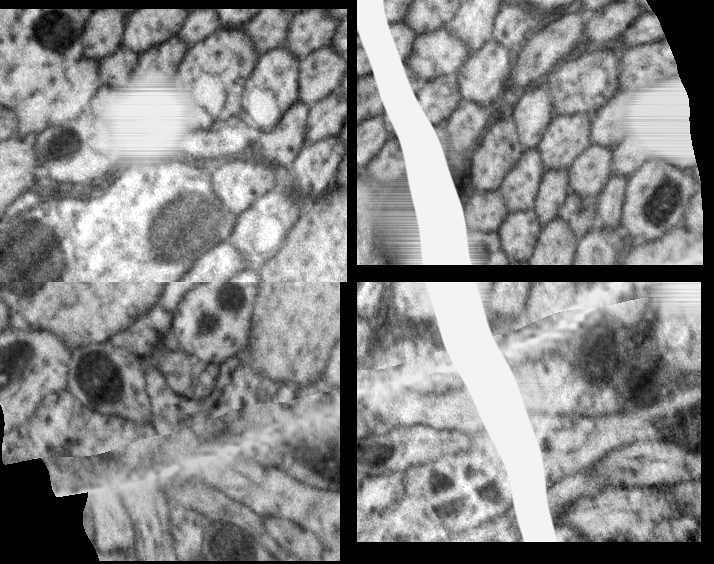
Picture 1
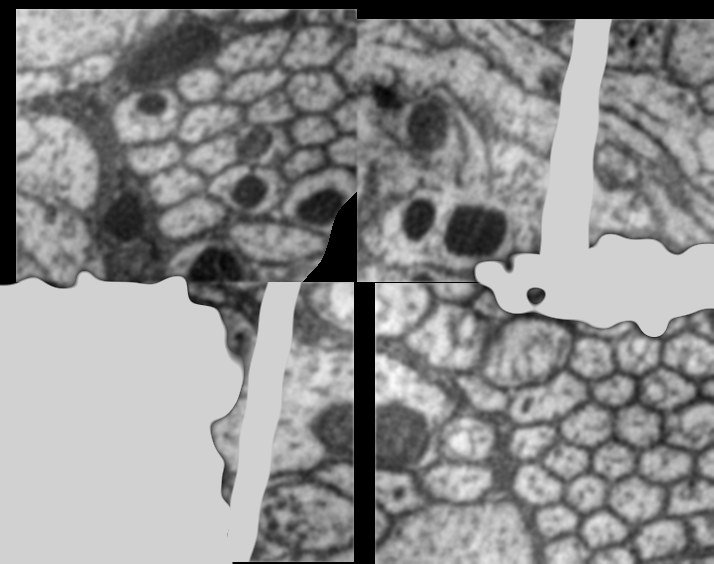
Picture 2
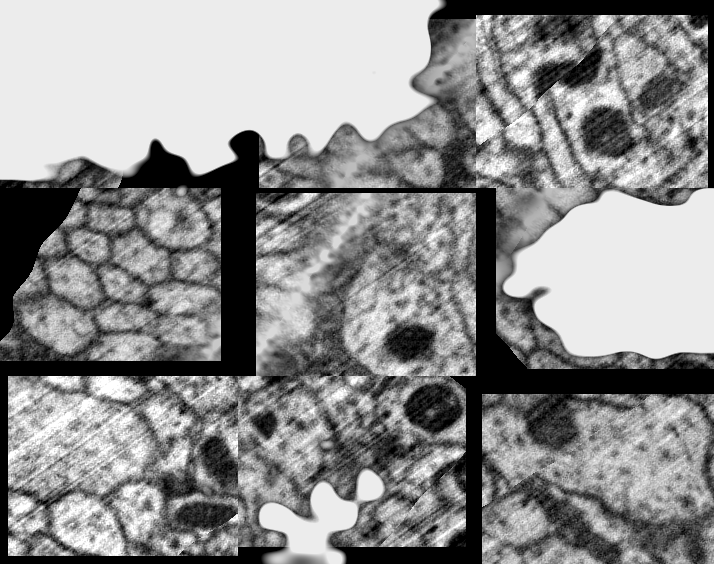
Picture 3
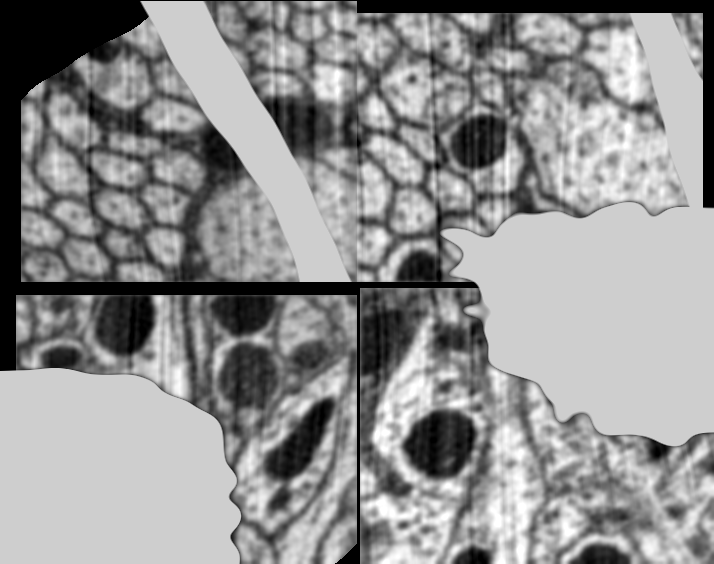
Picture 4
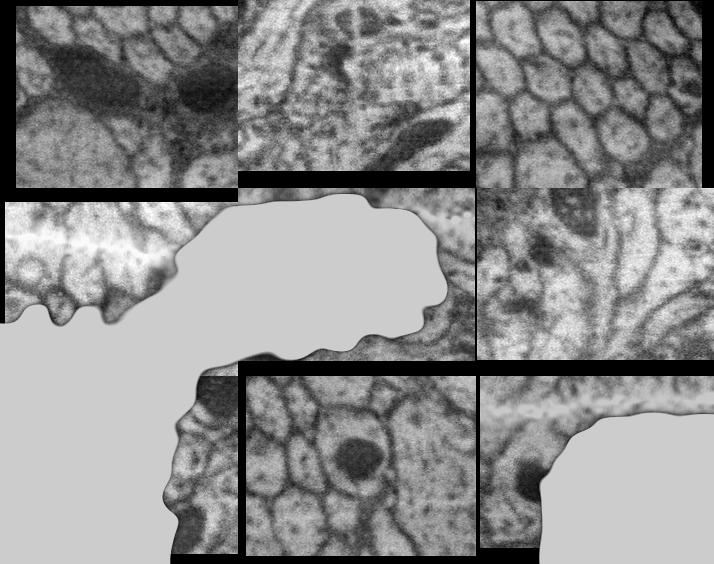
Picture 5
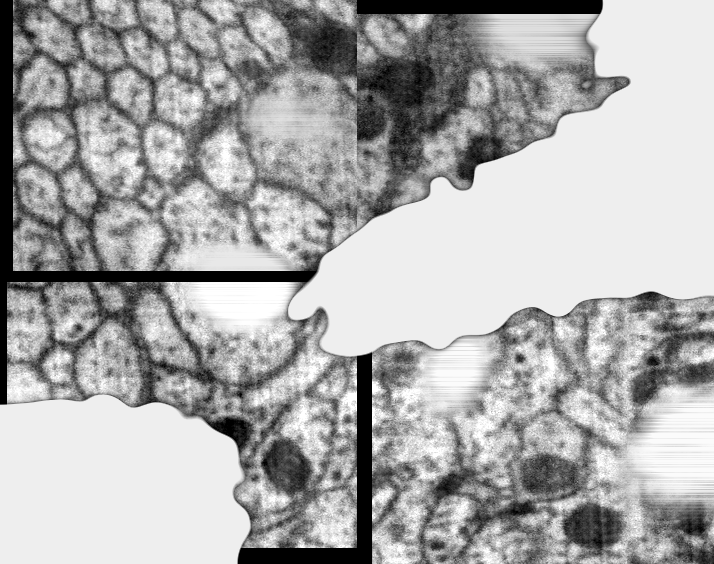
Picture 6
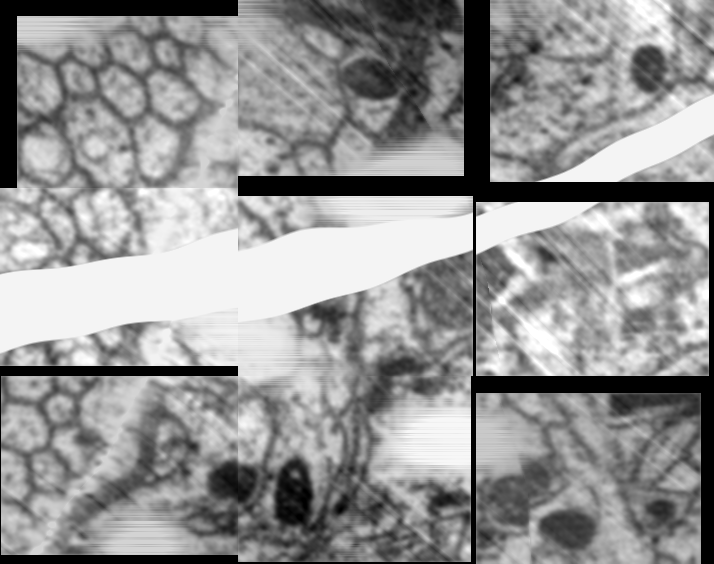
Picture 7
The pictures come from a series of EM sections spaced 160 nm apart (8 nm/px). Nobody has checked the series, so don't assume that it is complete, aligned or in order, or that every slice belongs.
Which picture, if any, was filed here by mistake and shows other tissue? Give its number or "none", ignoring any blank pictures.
none

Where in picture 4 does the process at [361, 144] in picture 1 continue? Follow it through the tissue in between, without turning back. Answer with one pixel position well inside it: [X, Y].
[167, 206]

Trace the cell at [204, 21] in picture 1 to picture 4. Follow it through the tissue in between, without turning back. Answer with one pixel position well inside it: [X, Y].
[374, 114]

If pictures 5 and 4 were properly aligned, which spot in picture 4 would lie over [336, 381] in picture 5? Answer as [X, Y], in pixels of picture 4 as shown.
[422, 84]

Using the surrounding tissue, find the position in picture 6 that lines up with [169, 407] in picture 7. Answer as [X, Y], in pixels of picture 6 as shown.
[160, 369]

